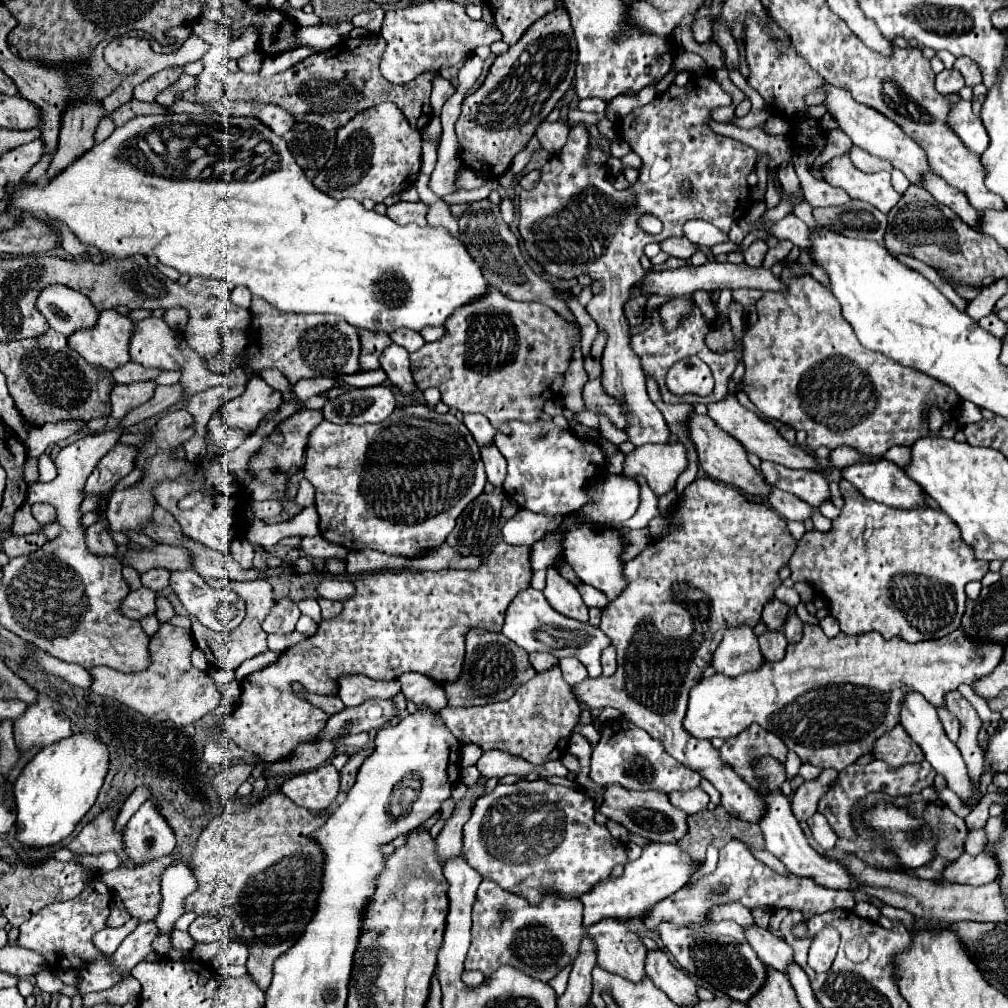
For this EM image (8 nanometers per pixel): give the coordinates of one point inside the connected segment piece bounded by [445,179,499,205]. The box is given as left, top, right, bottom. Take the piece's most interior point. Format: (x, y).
(462, 196)

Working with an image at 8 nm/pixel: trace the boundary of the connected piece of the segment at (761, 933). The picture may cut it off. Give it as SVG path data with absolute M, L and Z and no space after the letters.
M749 925L745 927L745 937L747 937L747 943L753 947L753 951L759 955L759 959L775 967L777 971L785 971L787 963L793 961L791 947L777 935L769 933L767 929L759 925Z

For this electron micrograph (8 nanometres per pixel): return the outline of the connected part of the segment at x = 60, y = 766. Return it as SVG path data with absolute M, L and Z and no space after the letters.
M89 729L43 747L13 783L19 841L27 847L47 847L63 841L95 803L107 771L109 747Z

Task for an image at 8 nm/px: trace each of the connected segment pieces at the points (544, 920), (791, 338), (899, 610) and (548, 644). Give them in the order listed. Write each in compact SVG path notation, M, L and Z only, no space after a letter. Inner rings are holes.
M483 879L473 905L473 939L465 959L467 971L481 971L491 977L499 967L511 965L529 977L549 983L563 967L579 957L583 939L581 911L577 899L545 897L539 905L529 905L523 897L503 891L499 885Z
M783 267L779 279L783 279L787 291L771 291L771 297L761 297L757 301L759 319L743 335L745 393L769 419L791 425L795 431L805 431L805 447L835 449L839 445L851 445L867 457L883 457L891 445L909 447L915 439L929 433L927 423L923 423L923 411L929 409L933 401L939 403L941 411L959 409L961 399L951 387L859 345L831 291L811 275L797 275L789 267Z
M845 479L839 481L839 491L843 497L841 515L831 521L829 533L811 529L797 541L797 549L787 563L791 579L809 583L827 601L829 613L841 623L841 631L849 635L879 631L885 639L901 635L909 643L917 643L925 639L941 639L955 631L965 611L965 585L969 581L981 581L989 571L989 563L971 555L971 549L959 541L955 523L951 523L949 515L939 509L929 505L913 511L891 509L883 503L863 499L863 495L859 495L859 491Z
M527 587L525 591L521 591L511 601L511 605L507 609L507 615L505 615L505 625L503 625L501 631L513 643L527 649L529 653L545 651L545 653L551 653L551 655L567 655L567 657L579 659L587 667L589 677L599 677L601 675L601 661L599 659L601 659L603 649L607 649L611 645L607 635L599 627L593 627L591 623L581 623L577 619L561 615L559 611L555 611L547 603L545 595L537 589L533 589L533 587ZM565 649L573 649L573 651L565 651Z

